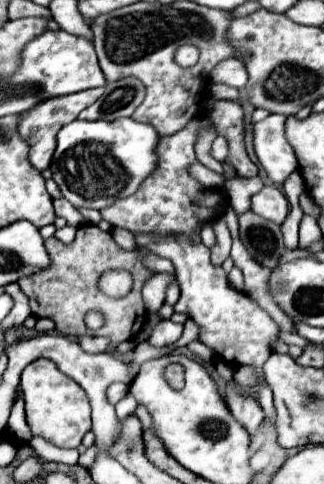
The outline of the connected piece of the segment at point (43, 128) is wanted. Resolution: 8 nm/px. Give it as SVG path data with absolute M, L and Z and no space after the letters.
M90 88L90 90L82 90L82 92L76 92L76 94L68 94L68 96L56 96L56 98L48 98L48 100L42 100L38 102L36 106L32 106L30 110L26 112L20 112L20 120L18 120L18 134L22 140L26 140L30 144L30 154L28 154L28 160L34 168L38 170L46 170L50 166L50 160L52 160L52 154L56 150L56 134L58 130L76 120L76 116L90 104L94 104L100 96L104 94L104 88Z

